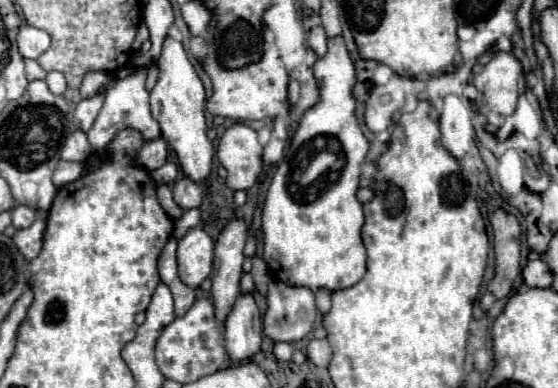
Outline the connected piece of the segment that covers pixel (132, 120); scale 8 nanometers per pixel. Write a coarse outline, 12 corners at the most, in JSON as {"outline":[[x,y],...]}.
{"outline":[[150,65],[116,79],[88,141],[102,153],[116,131],[160,135],[150,113]]}

